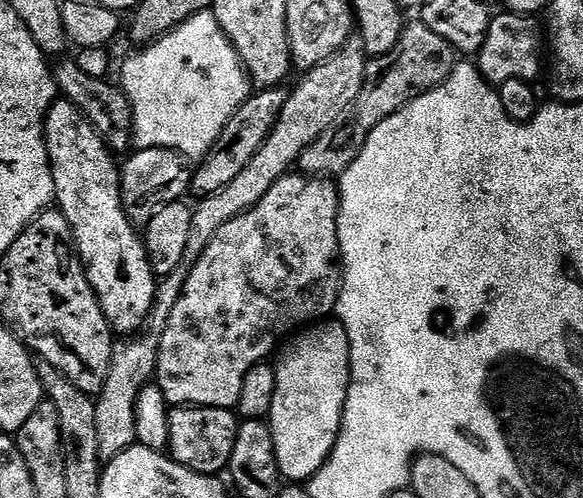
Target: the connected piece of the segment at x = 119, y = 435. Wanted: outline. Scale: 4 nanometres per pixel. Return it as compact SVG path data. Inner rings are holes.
M350 40L337 53L330 56L314 70L304 71L300 75L301 83L289 90L287 104L277 113L277 123L271 128L263 148L251 156L251 164L223 188L223 192L215 192L215 196L200 199L193 206L191 216L191 232L187 239L187 252L183 252L183 264L175 268L166 278L157 283L157 295L153 301L151 312L144 326L132 336L121 336L113 343L111 364L107 368L107 380L95 401L95 433L99 436L99 456L102 463L108 464L112 458L119 456L124 450L130 450L137 442L135 436L135 404L139 400L139 392L154 381L157 372L157 349L161 343L163 332L167 328L167 320L171 320L171 312L175 312L175 304L179 304L179 296L183 292L183 284L189 275L189 269L199 260L201 253L211 244L215 232L223 228L235 216L245 214L275 183L290 173L300 163L303 152L327 132L327 128L337 125L348 115L349 109L355 104L359 92L363 88L365 63L367 55L361 48L360 41Z

